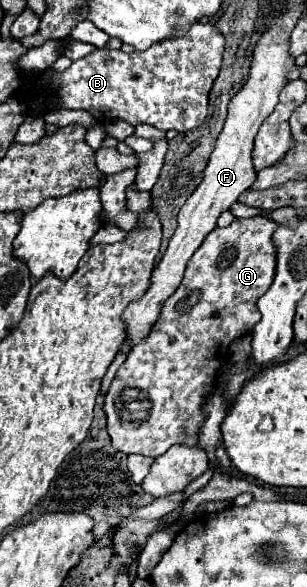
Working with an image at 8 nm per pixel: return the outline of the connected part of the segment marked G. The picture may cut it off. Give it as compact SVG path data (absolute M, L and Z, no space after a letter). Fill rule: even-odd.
M267 217L235 219L229 227L217 227L211 231L203 245L193 253L187 263L183 283L165 301L163 311L149 335L141 339L127 355L125 363L115 373L115 379L105 395L107 431L117 451L127 455L139 453L147 457L163 455L171 445L197 445L199 423L203 423L203 395L211 387L211 375L223 367L229 359L227 347L233 339L251 333L251 327L259 321L257 299L273 283L275 275L275 249L271 235L277 223Z

